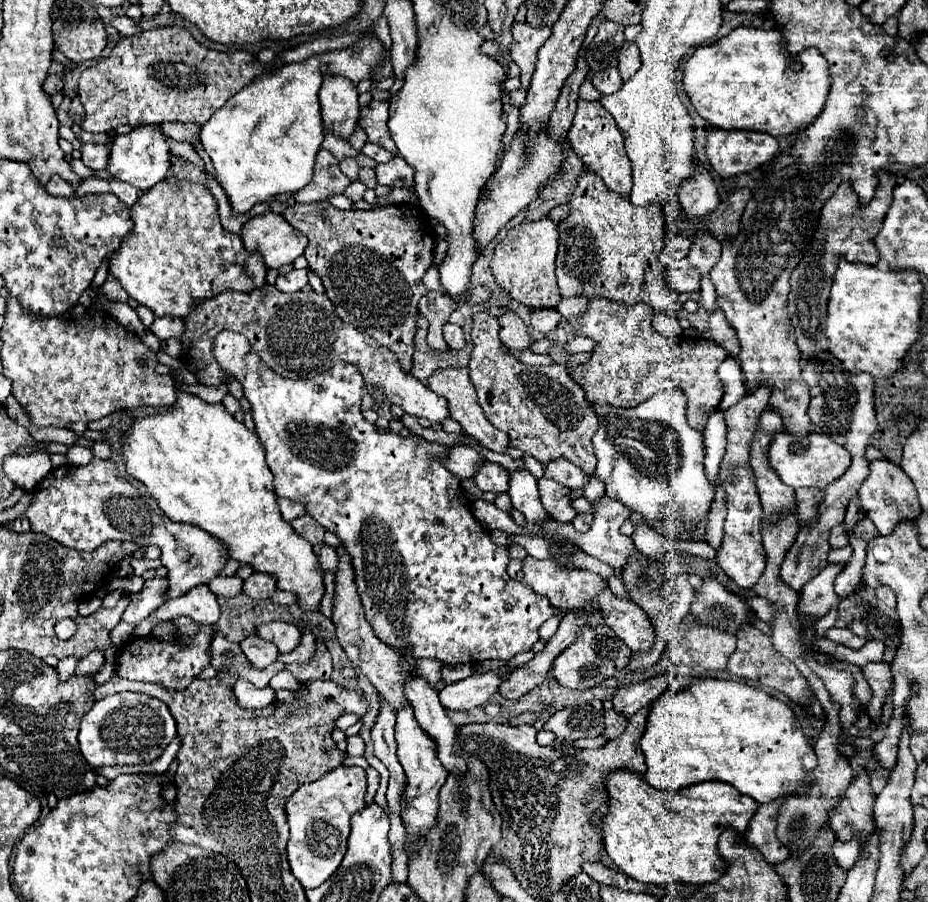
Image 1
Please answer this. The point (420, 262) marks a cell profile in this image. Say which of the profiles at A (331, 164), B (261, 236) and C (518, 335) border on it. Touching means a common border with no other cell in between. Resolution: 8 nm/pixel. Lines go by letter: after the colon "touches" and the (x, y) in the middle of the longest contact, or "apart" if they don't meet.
A: touches (309, 202)
B: touches (296, 230)
C: apart

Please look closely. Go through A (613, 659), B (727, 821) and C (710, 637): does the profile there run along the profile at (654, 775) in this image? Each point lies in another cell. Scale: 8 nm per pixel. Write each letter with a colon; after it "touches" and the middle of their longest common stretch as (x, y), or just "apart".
A: apart
B: touches (701, 783)
C: touches (688, 687)

